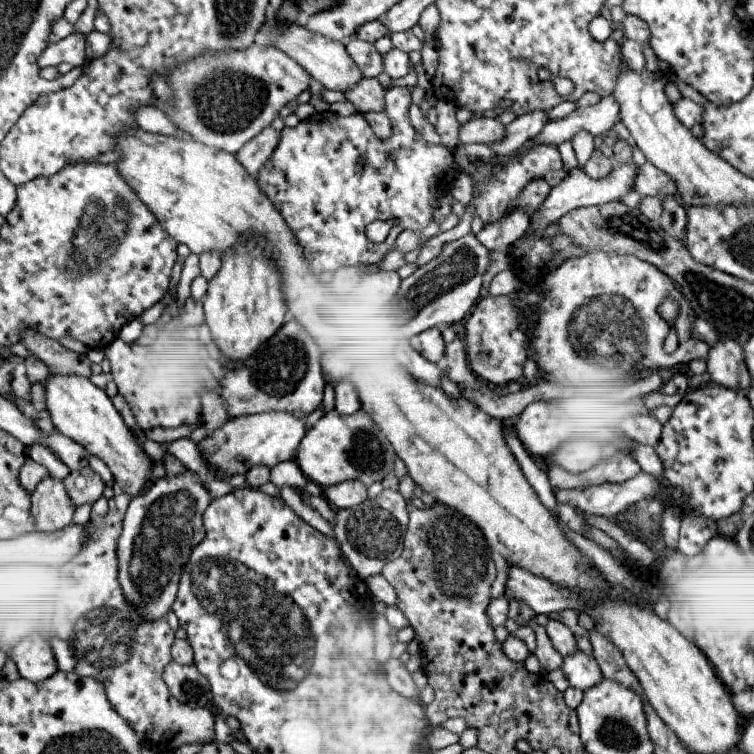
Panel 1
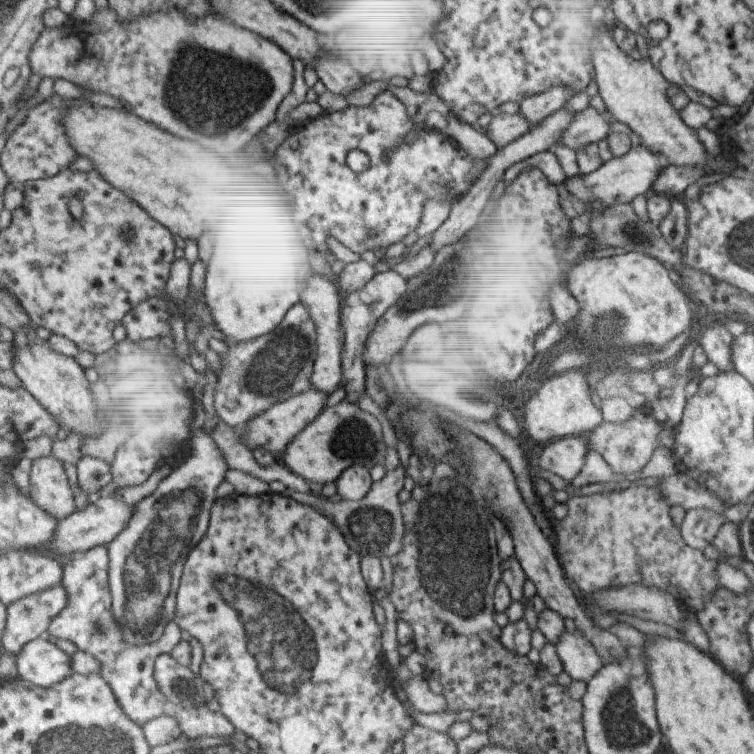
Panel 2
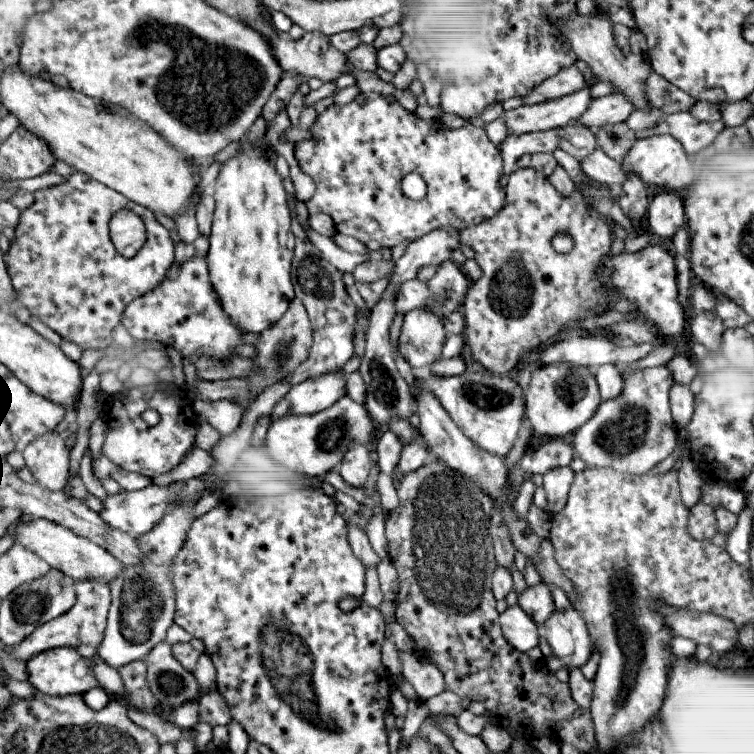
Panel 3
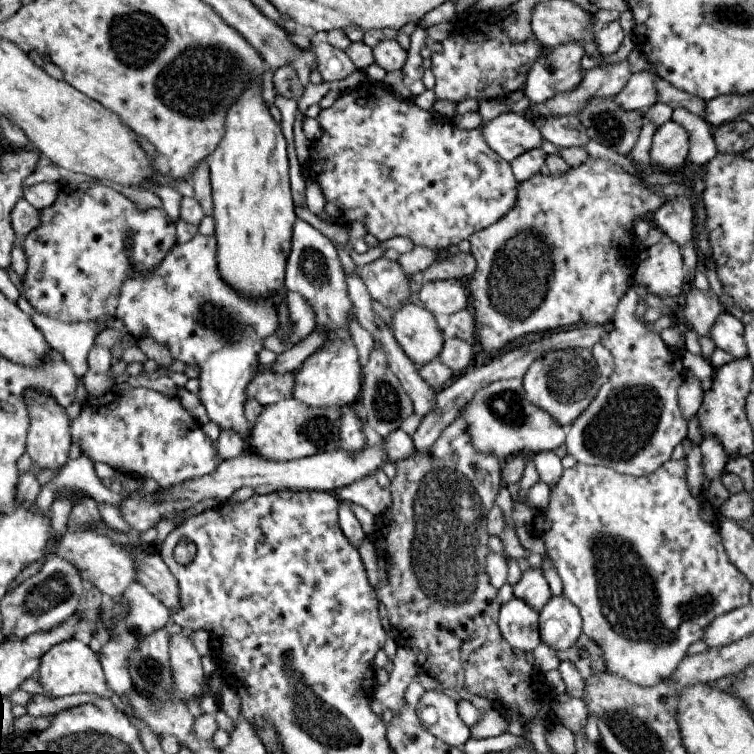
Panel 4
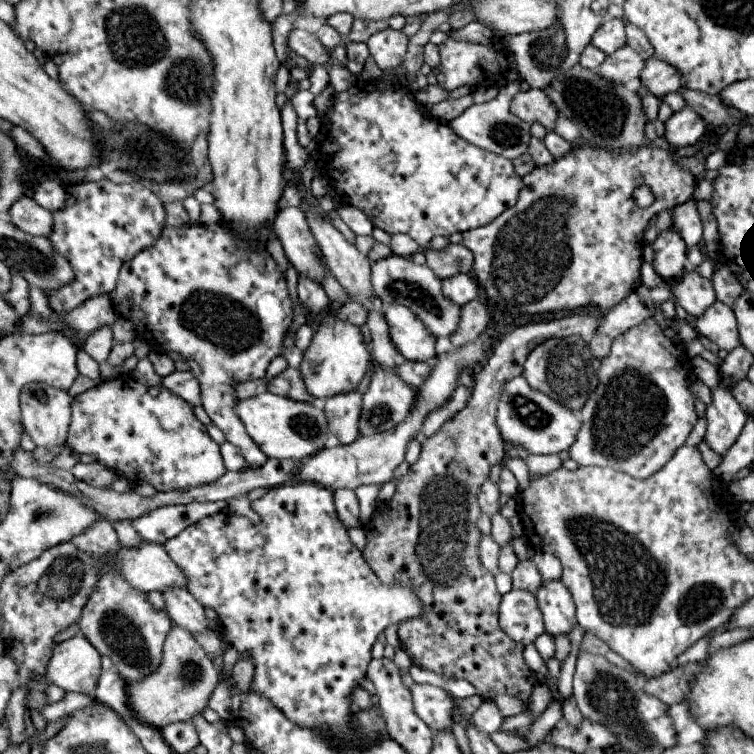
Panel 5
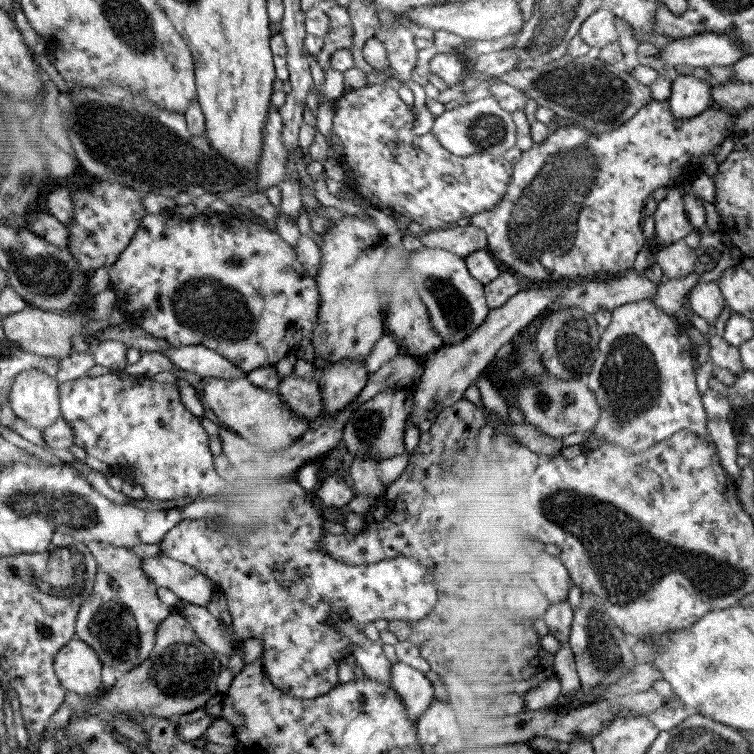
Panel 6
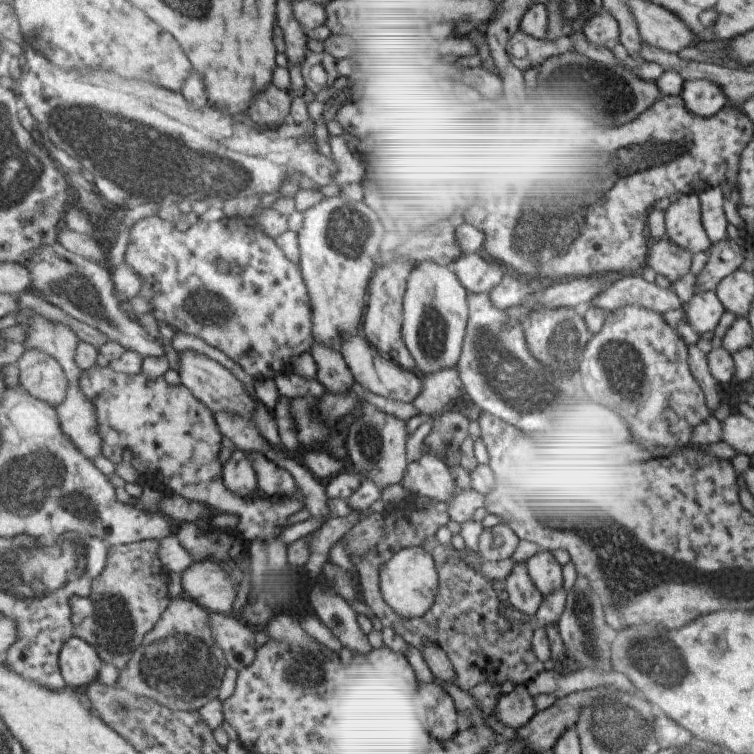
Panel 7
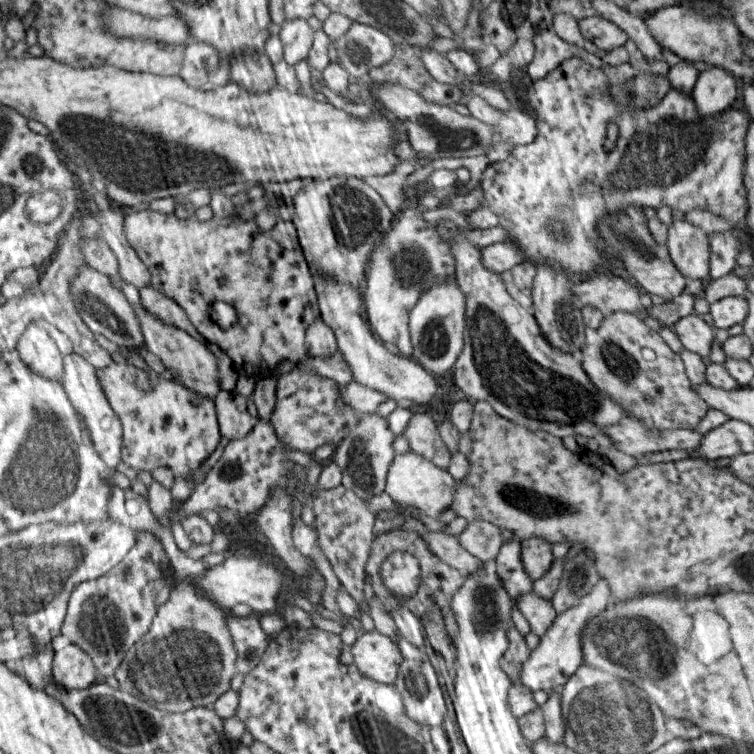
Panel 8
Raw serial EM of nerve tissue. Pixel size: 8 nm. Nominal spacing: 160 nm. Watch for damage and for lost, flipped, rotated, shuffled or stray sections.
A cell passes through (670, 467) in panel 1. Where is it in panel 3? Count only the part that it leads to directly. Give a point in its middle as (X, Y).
(724, 450)

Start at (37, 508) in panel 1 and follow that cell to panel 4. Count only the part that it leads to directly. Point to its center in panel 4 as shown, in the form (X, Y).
(49, 442)

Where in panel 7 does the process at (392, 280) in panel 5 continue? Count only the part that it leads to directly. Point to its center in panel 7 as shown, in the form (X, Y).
(434, 316)

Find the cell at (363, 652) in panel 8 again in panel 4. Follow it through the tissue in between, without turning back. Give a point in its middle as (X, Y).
(439, 714)

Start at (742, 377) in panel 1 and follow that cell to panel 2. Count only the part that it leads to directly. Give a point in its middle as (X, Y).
(716, 342)

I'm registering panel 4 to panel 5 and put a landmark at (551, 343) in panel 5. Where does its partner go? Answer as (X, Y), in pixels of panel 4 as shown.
(551, 343)

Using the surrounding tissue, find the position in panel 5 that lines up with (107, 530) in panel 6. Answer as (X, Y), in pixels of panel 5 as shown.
(114, 531)

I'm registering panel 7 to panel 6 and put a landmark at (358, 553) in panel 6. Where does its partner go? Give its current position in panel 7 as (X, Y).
(365, 555)

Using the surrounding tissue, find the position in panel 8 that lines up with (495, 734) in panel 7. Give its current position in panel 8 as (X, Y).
(489, 733)

